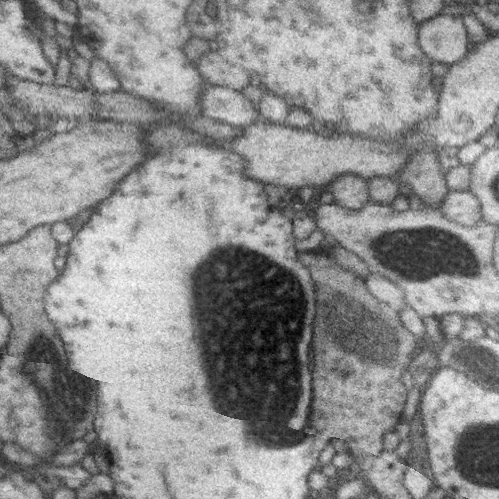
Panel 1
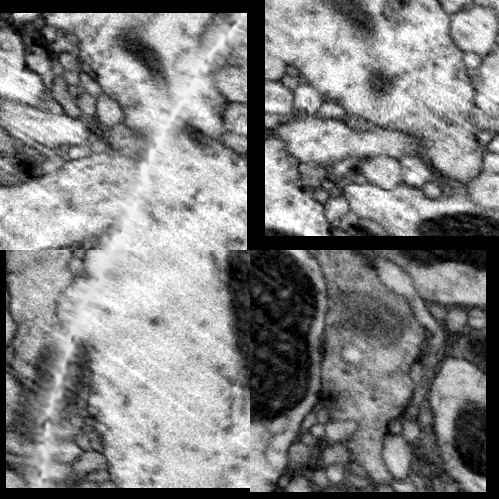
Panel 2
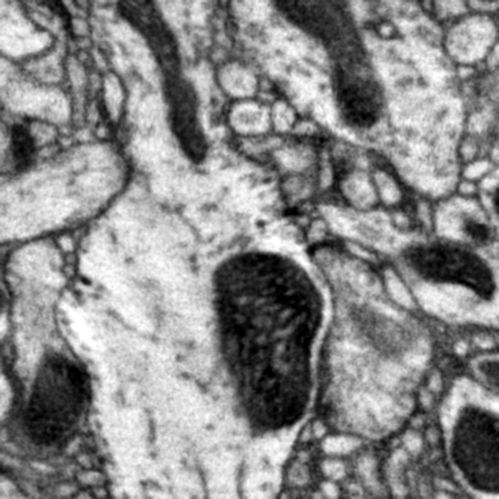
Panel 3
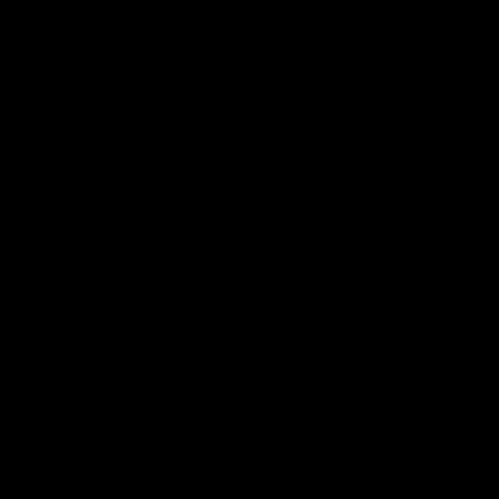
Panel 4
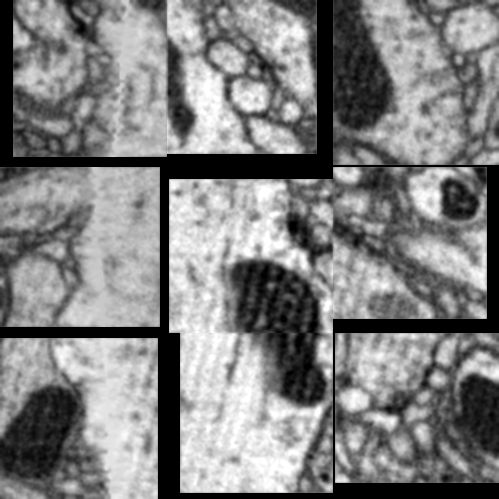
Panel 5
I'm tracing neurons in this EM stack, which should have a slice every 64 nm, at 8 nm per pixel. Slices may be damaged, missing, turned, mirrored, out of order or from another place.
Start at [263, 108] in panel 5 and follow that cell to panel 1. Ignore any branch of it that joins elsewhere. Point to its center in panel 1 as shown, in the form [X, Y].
[233, 108]

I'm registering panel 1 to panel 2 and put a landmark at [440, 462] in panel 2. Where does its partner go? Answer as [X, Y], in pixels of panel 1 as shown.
[434, 472]

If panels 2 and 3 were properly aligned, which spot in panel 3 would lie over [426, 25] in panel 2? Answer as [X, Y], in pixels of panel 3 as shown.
[415, 37]

